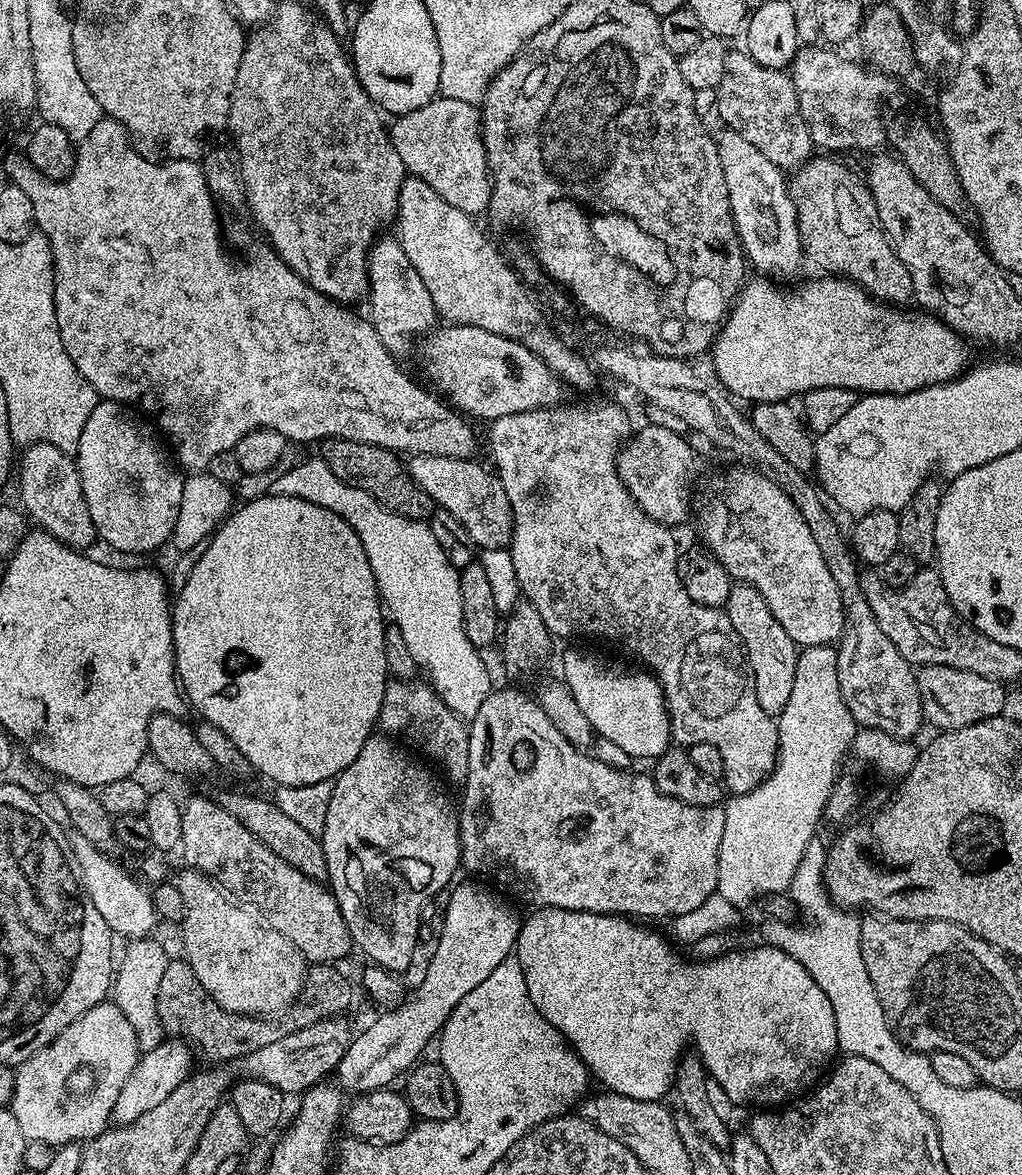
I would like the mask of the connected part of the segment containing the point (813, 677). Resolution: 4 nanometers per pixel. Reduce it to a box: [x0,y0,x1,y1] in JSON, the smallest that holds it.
[716,644,858,906]

